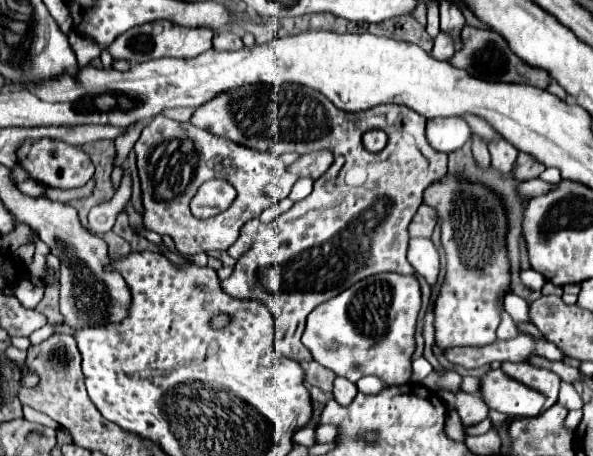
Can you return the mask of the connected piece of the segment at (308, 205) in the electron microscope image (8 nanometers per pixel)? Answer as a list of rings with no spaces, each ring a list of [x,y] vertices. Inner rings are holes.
[[[245,85],[231,93],[221,93],[219,97],[195,109],[191,123],[199,129],[207,129],[213,135],[231,139],[257,151],[273,151],[277,155],[293,151],[303,155],[329,149],[333,153],[333,165],[327,169],[327,175],[321,175],[313,183],[311,195],[303,201],[297,201],[273,223],[261,225],[251,251],[247,251],[247,255],[237,261],[233,273],[225,281],[221,281],[227,295],[235,299],[263,301],[263,305],[269,307],[275,321],[277,353],[299,363],[313,361],[309,349],[301,343],[301,335],[307,315],[317,305],[337,297],[341,291],[369,275],[377,275],[383,271],[415,275],[415,269],[407,261],[407,227],[421,205],[423,191],[435,179],[447,173],[447,153],[439,153],[427,143],[427,119],[423,115],[401,105],[377,105],[367,111],[347,113],[335,109],[335,105],[331,105],[331,101],[327,101],[327,97],[323,97],[319,91],[309,87],[305,89],[303,85]],[[371,129],[383,129],[389,137],[387,147],[379,153],[369,153],[361,143],[363,133]]]

